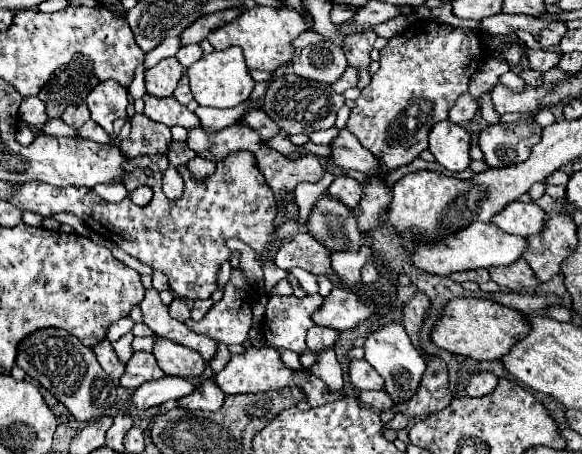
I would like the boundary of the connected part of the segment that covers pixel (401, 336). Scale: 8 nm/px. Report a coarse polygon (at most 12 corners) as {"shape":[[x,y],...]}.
{"shape":[[401,322],[365,340],[393,404],[419,388],[425,360]]}

